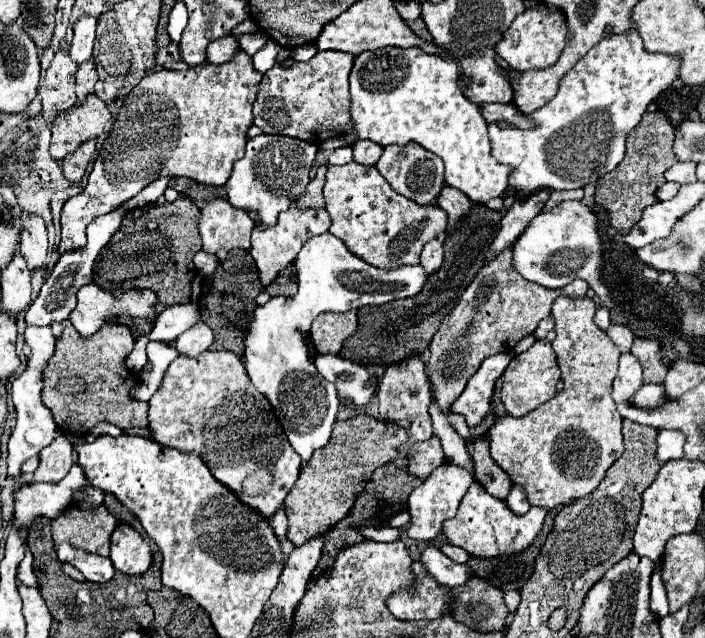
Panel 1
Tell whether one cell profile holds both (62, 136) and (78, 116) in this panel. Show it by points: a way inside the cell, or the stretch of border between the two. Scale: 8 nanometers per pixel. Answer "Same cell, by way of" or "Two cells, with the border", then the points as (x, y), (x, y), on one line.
Same cell, by way of (73, 126)

